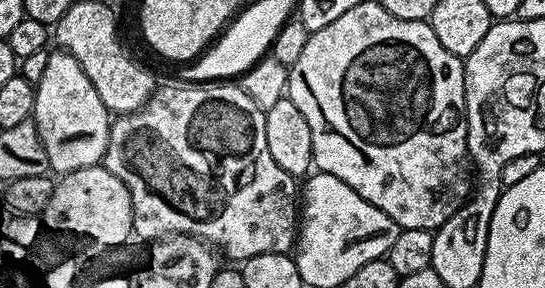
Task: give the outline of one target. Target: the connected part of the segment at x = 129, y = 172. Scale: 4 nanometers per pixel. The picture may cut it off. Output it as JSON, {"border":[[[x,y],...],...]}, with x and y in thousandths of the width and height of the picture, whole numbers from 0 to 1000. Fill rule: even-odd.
{"border":[[[398,274],[367,288],[323,288],[303,292],[297,306],[294,295],[255,382],[217,399],[200,434],[200,490],[189,580],[204,590],[204,604],[211,604],[211,618],[218,618],[218,632],[226,632],[226,646],[233,646],[240,674],[244,819],[266,833],[264,840],[295,833],[303,819],[363,819],[396,854],[407,878],[413,872],[424,899],[435,903],[428,910],[448,910],[475,882],[536,878],[549,816],[549,639],[539,611],[527,604],[527,590],[505,566],[505,549],[497,549],[497,521],[490,521],[486,378],[477,375],[468,340],[448,319],[435,285]]]}

